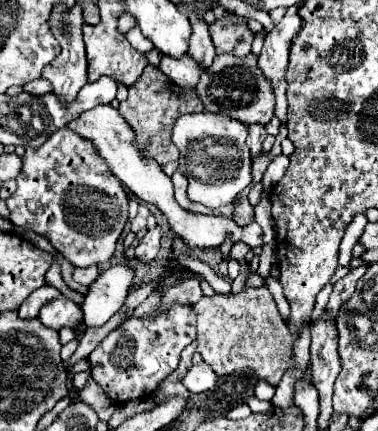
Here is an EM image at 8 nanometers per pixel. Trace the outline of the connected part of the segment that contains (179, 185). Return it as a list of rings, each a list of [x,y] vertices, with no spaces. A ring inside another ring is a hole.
[[[176,171],[174,175],[172,175],[172,183],[174,183],[174,195],[176,195],[176,201],[178,201],[178,205],[182,207],[182,209],[188,209],[188,211],[197,212],[196,209],[206,209],[201,204],[190,203],[188,201],[188,197],[186,197],[186,177],[180,173],[180,171]]]

